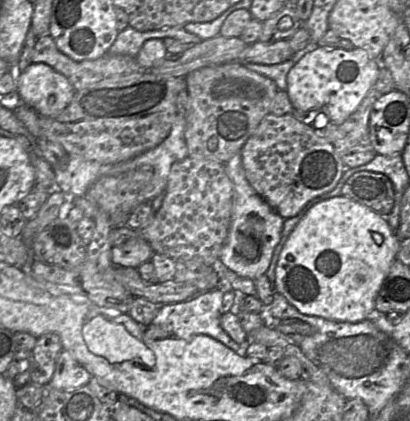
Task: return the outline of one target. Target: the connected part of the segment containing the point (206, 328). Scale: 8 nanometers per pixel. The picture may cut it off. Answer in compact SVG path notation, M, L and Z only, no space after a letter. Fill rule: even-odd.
M220 280L219 286L216 289L202 293L192 300L161 304L152 324L159 325L170 332L170 338L189 339L196 335L208 335L230 348L236 354L245 356L249 344L253 342L248 342L247 340L243 344L236 343L220 325L220 316L222 314L220 308L225 291L227 289L225 285L221 285Z

